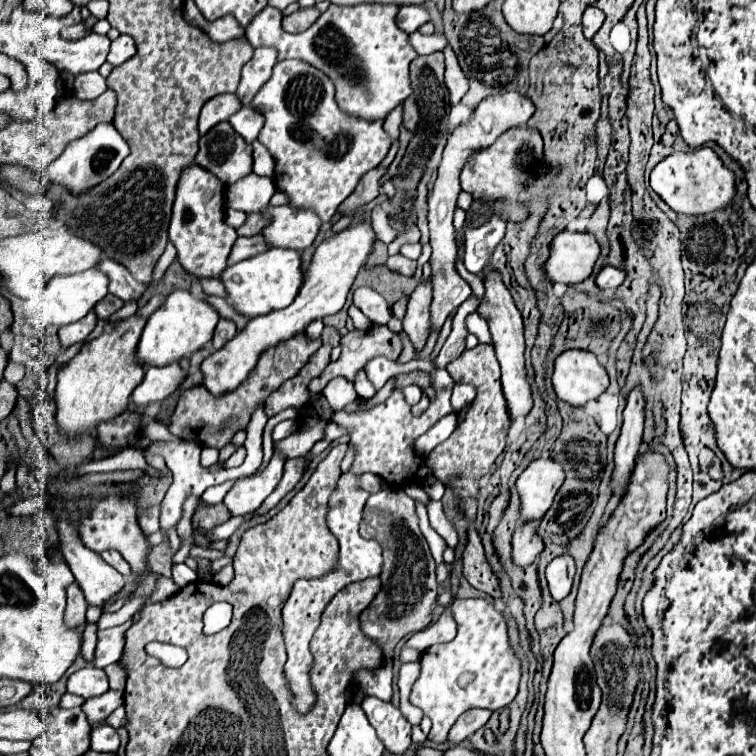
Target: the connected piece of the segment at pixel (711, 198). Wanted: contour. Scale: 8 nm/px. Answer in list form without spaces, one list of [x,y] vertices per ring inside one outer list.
[[[702,146],[688,152],[672,152],[650,172],[650,188],[674,210],[688,216],[714,212],[732,202],[736,194],[734,174],[722,164],[712,148]]]

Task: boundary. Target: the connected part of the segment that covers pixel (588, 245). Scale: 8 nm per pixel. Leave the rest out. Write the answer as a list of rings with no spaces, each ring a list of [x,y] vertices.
[[[564,230],[552,240],[544,272],[552,282],[578,284],[592,274],[598,256],[600,244],[594,234]]]

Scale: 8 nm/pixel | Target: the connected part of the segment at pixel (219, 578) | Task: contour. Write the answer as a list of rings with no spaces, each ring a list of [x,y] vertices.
[[[226,564],[218,574],[214,574],[212,582],[218,584],[218,586],[226,586],[226,584],[230,584],[230,580],[232,580],[233,576],[234,570],[232,564]]]

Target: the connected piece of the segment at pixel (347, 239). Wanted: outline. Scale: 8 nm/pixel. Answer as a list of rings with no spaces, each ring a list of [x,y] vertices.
[[[368,220],[350,224],[346,230],[326,236],[314,254],[310,270],[306,272],[304,284],[298,296],[294,298],[294,302],[284,310],[274,310],[272,314],[264,314],[264,318],[252,318],[248,326],[236,334],[234,340],[230,340],[222,350],[214,352],[202,362],[204,386],[210,390],[210,394],[220,396],[220,394],[236,390],[240,382],[246,380],[250,370],[256,366],[262,350],[296,336],[316,318],[324,318],[324,316],[340,312],[358,270],[366,264],[368,256],[374,250],[374,242],[376,242],[376,232]]]

